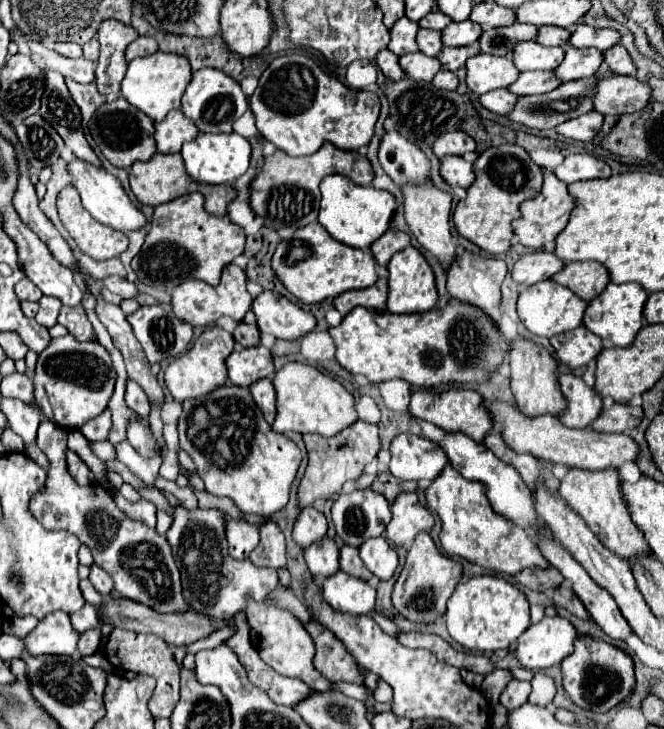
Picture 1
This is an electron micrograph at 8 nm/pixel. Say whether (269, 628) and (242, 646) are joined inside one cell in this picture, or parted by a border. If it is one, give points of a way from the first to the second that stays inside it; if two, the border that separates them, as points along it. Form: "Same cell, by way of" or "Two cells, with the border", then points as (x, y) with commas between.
Two cells, with the border (244, 611), (246, 612), (246, 617), (249, 626), (252, 628), (252, 631)

